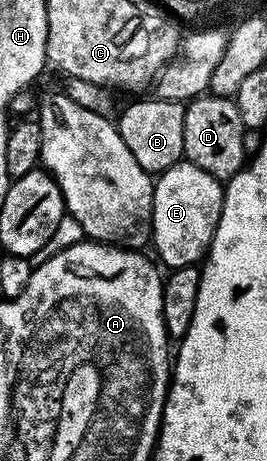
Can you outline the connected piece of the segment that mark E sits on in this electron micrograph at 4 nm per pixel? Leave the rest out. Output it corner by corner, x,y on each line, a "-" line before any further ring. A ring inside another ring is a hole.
187,162
170,166
165,172
159,173
155,177
152,189
152,234
150,244
151,247
156,247
156,252
160,255
161,260
159,260
159,263
165,269
191,268
199,265
207,257
208,248
212,244
222,214
224,190
225,185
221,181
214,179
210,174
206,174
206,170

